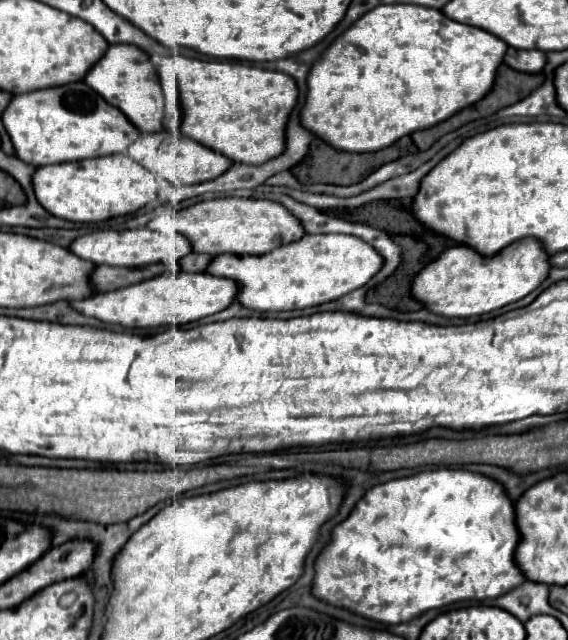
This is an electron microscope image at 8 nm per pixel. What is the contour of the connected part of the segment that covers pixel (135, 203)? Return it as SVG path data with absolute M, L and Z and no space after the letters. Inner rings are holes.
M109 155L79 163L59 163L39 167L33 177L39 203L55 217L75 223L97 223L139 211L157 195L155 175L133 161L129 155Z

